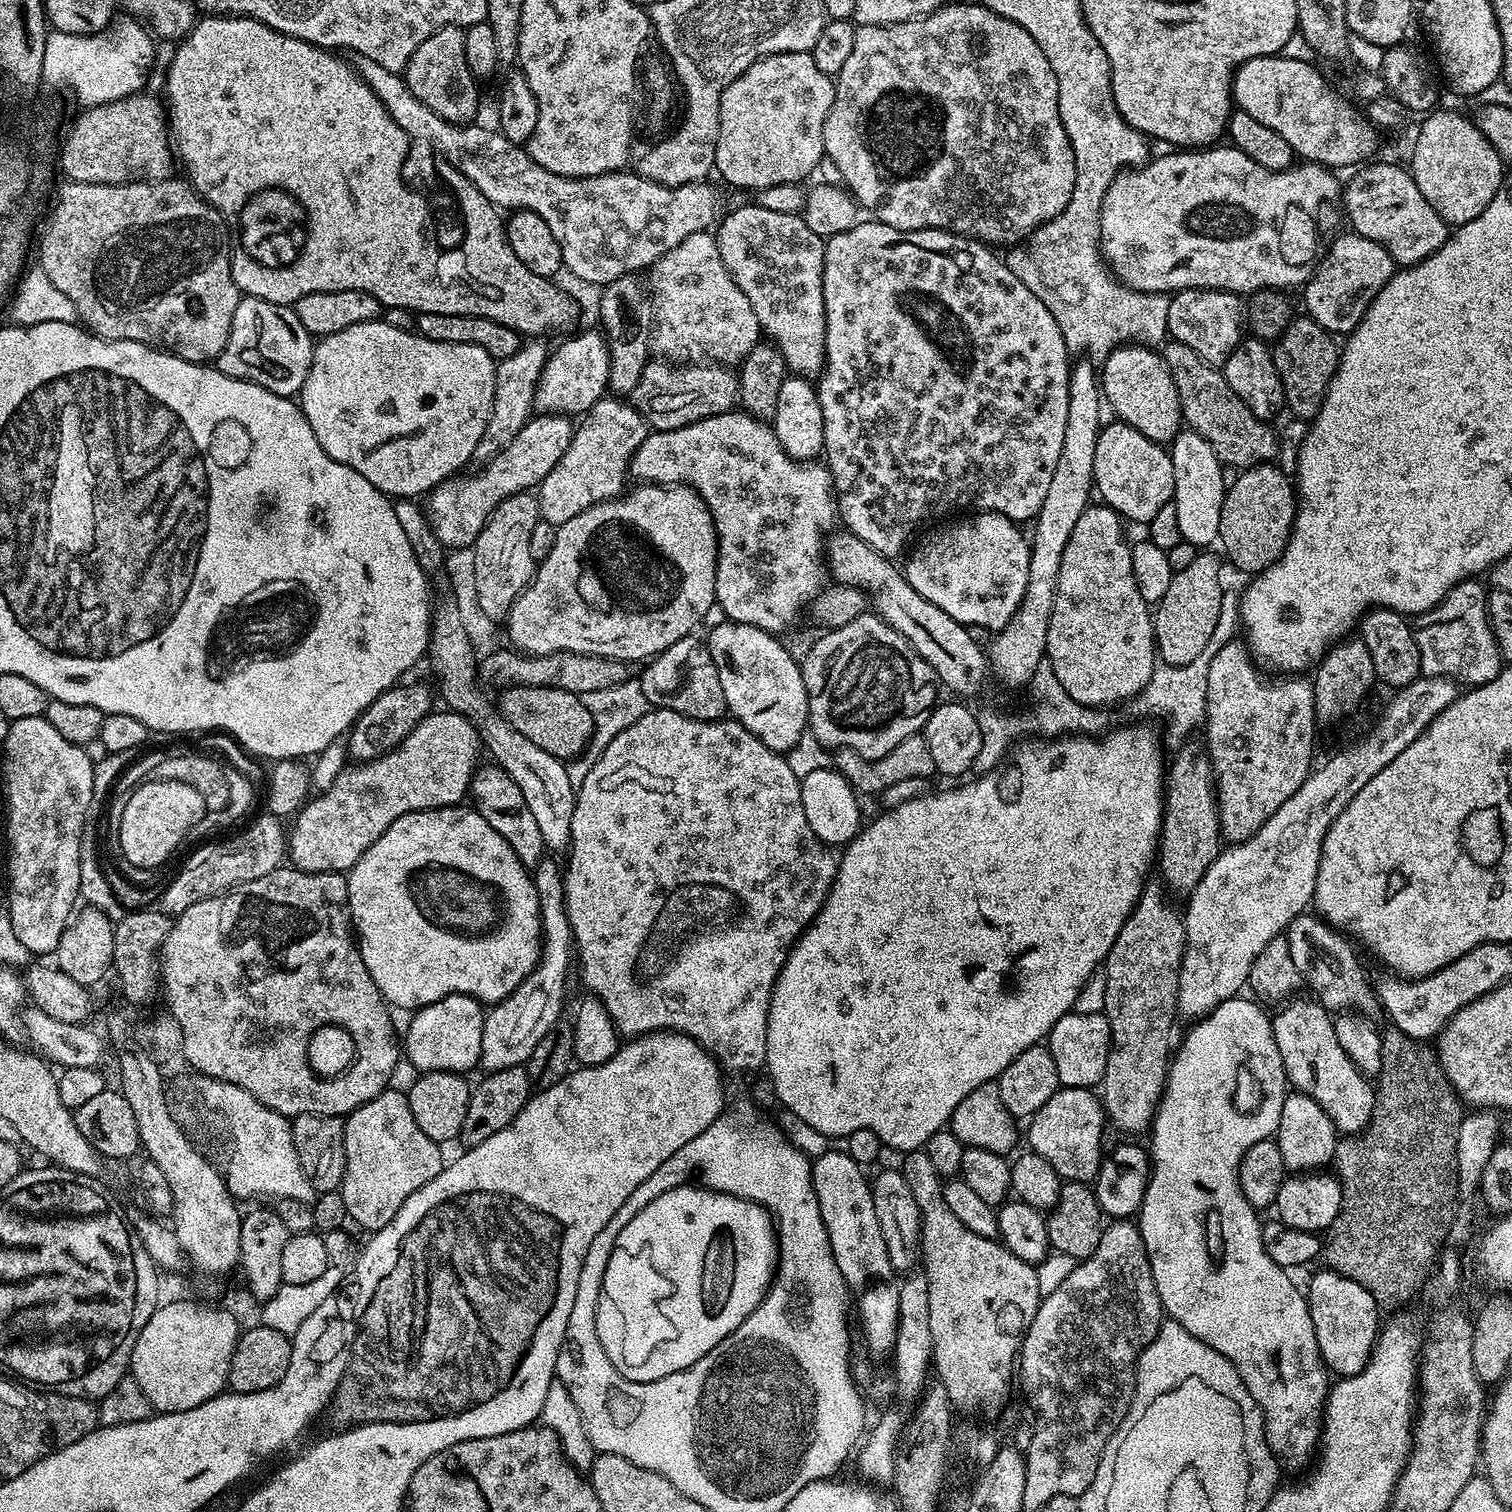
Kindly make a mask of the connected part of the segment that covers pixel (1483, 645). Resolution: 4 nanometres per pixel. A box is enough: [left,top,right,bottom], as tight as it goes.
[1416,607,1506,686]

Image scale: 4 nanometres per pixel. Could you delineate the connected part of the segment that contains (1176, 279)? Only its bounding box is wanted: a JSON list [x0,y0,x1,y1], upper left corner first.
[1100,146,1342,294]

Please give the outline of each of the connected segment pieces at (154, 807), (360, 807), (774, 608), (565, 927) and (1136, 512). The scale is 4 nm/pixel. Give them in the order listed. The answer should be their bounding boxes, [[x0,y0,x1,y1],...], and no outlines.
[[120,779,206,868],[286,710,482,874],[630,410,838,634],[479,859,574,1073],[1094,422,1174,526]]

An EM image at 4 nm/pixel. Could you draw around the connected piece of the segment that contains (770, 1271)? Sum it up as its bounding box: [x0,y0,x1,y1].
[604,1186,778,1384]

